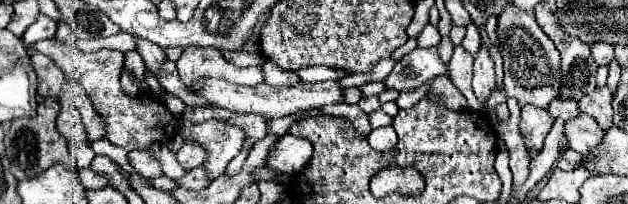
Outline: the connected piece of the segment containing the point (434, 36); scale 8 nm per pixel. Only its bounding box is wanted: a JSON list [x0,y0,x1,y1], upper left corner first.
[416,24,440,46]

